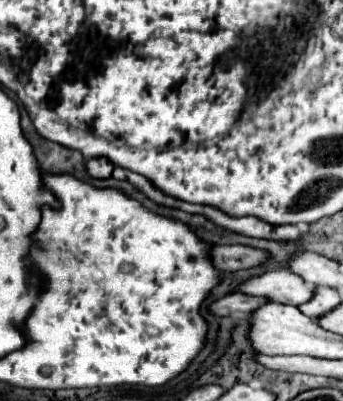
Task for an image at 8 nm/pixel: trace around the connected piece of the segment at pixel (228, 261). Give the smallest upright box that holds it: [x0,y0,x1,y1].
[212,245,268,271]

